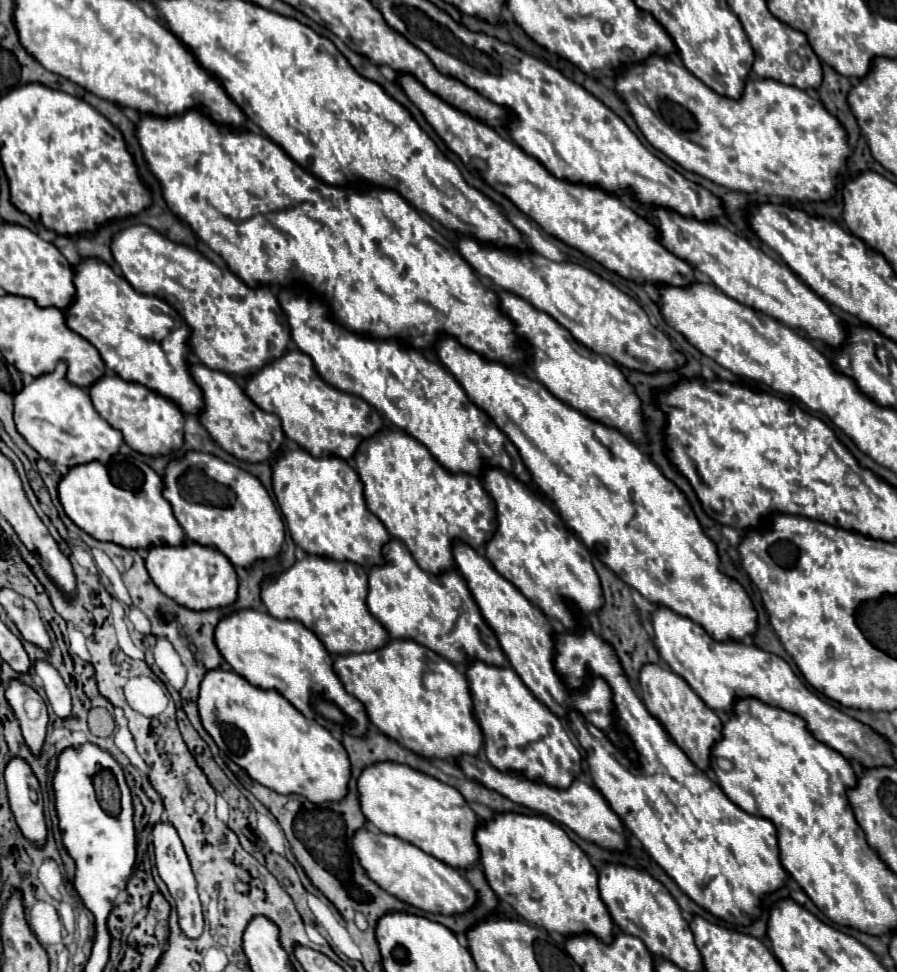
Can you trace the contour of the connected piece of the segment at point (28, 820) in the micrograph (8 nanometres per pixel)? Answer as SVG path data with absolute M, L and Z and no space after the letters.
M15 756L9 760L5 768L5 786L9 794L11 812L25 834L25 838L33 840L37 846L45 844L47 826L43 816L43 798L39 790L39 782L31 770L31 766Z

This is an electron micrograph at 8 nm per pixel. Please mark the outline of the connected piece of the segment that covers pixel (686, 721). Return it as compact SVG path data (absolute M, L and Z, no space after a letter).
M645 664L639 676L641 682L641 698L645 708L653 718L661 722L669 738L687 754L687 758L707 772L711 768L709 762L709 750L715 746L715 742L721 740L721 720L719 716L705 706L705 702L693 692L693 688L675 672L661 664Z

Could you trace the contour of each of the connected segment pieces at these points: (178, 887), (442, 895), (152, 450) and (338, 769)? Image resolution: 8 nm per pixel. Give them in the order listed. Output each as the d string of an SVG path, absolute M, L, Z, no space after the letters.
M159 822L153 828L153 844L155 844L155 862L157 862L159 876L167 884L167 888L169 888L169 892L175 898L175 904L177 904L181 932L187 938L199 938L203 934L205 924L203 924L203 912L201 912L201 902L199 902L199 894L197 894L197 882L195 882L189 858L183 850L183 844L181 844L175 828L169 822Z
M359 830L353 838L353 852L357 854L361 866L373 882L377 882L383 890L387 890L401 902L411 904L413 908L431 914L455 916L473 910L477 904L477 892L459 870L443 864L441 860L425 854L421 848L397 836Z
M103 376L99 382L95 382L89 388L91 402L95 410L117 430L121 430L125 444L131 446L131 450L143 454L143 456L167 456L183 446L183 412L173 404L171 400L159 396L157 392L125 382L119 376Z
M223 668L207 672L201 682L199 714L205 730L237 766L253 780L283 796L303 796L309 802L339 802L351 778L345 746L329 730L307 720L279 692L251 686L243 676Z

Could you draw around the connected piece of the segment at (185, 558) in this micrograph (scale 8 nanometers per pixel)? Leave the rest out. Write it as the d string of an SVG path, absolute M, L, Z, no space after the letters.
M185 542L183 546L153 546L145 560L147 572L155 586L177 604L189 610L215 610L231 606L237 598L237 574L233 564L215 548Z

